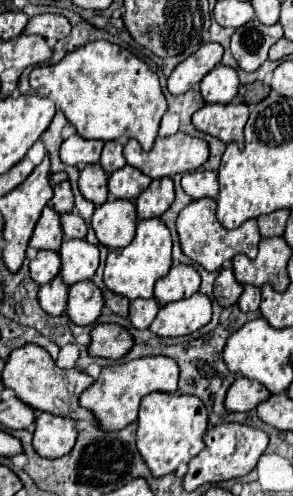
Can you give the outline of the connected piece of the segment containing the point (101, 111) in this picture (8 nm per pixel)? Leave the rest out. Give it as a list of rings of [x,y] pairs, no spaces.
[[[106,40],[76,48],[54,66],[36,66],[30,72],[30,86],[38,94],[54,98],[82,138],[104,142],[136,138],[146,152],[158,138],[160,120],[168,108],[156,72],[130,50]]]

